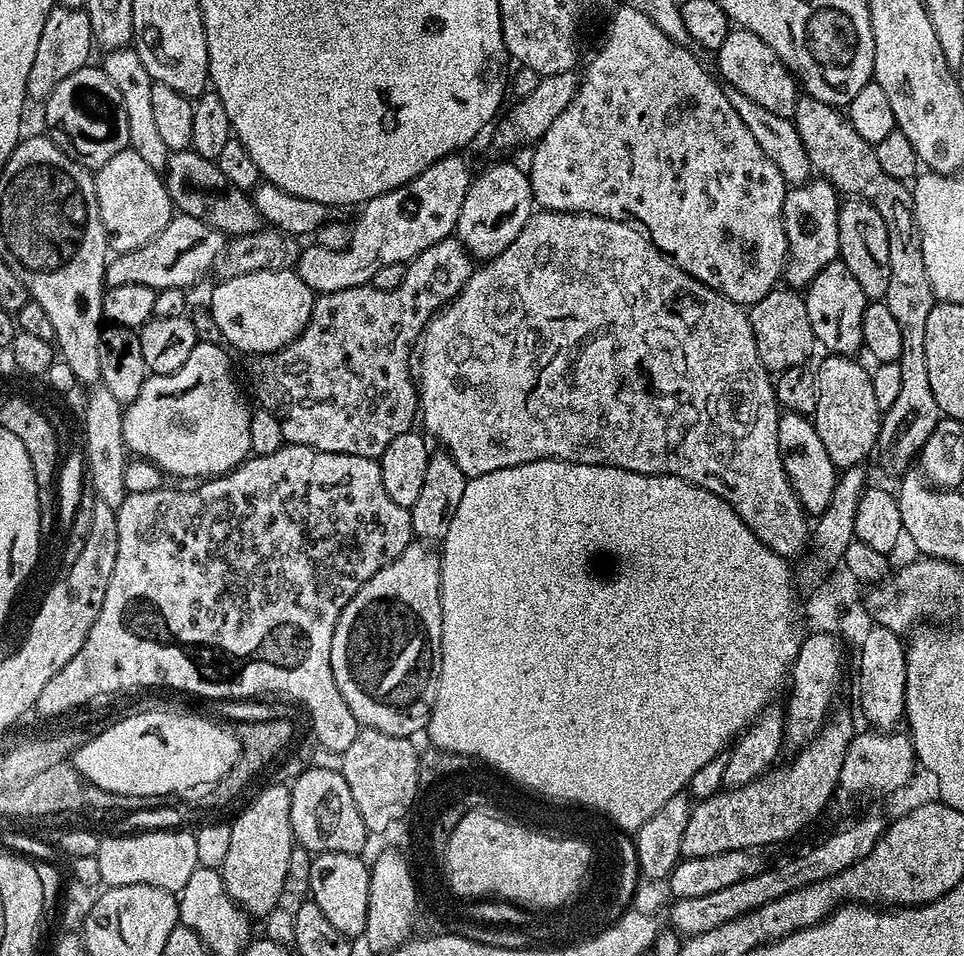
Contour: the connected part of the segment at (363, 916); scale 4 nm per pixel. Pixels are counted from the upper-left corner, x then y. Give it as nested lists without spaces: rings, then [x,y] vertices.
[[[322,852],[313,855],[310,866],[310,898],[326,914],[326,918],[342,934],[360,938],[367,930],[367,911],[370,910],[370,878],[372,873],[360,856],[341,852]]]

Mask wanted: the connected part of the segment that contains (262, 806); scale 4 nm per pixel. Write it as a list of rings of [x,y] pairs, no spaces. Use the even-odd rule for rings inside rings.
[[[280,784],[264,788],[248,804],[248,809],[237,820],[231,821],[230,850],[226,862],[219,868],[226,894],[249,917],[265,918],[281,907],[280,896],[285,895],[286,865],[294,846],[290,826],[290,791]]]

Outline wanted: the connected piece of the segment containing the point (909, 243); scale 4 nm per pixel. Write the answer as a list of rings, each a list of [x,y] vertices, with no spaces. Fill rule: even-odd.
[[[804,94],[796,101],[794,123],[802,138],[802,146],[806,146],[806,154],[810,158],[813,169],[823,179],[835,184],[841,193],[852,198],[870,202],[882,214],[882,222],[886,222],[886,230],[890,238],[890,290],[886,290],[883,303],[890,306],[890,314],[898,318],[898,327],[902,329],[902,354],[898,363],[902,366],[902,394],[894,401],[894,406],[883,413],[880,422],[880,436],[876,440],[876,452],[880,456],[880,464],[888,472],[903,474],[913,467],[919,457],[922,446],[926,446],[926,438],[934,434],[934,426],[942,418],[938,402],[934,402],[934,394],[930,391],[930,377],[926,371],[926,317],[930,315],[936,296],[930,286],[930,274],[926,274],[926,262],[922,262],[922,238],[918,234],[916,216],[912,213],[912,194],[909,185],[903,180],[890,178],[890,174],[882,171],[878,162],[876,149],[866,138],[861,138],[858,130],[850,126],[847,115],[839,107],[818,102],[812,96]]]

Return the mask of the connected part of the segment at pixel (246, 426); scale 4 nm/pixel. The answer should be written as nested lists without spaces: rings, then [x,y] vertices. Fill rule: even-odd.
[[[198,342],[179,370],[169,375],[149,375],[132,404],[125,407],[123,438],[129,451],[151,461],[163,473],[186,478],[211,478],[231,472],[249,457],[251,403],[247,402],[223,345]]]

